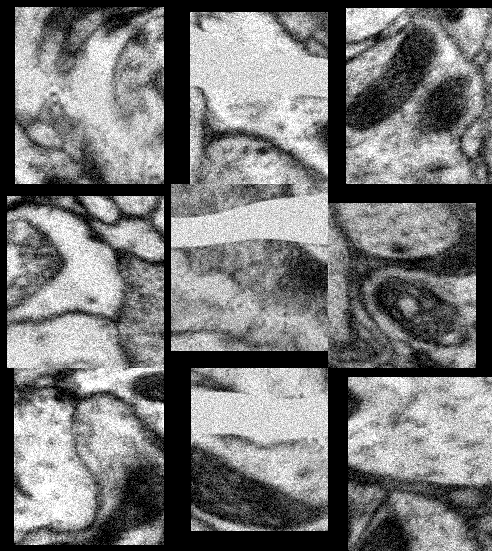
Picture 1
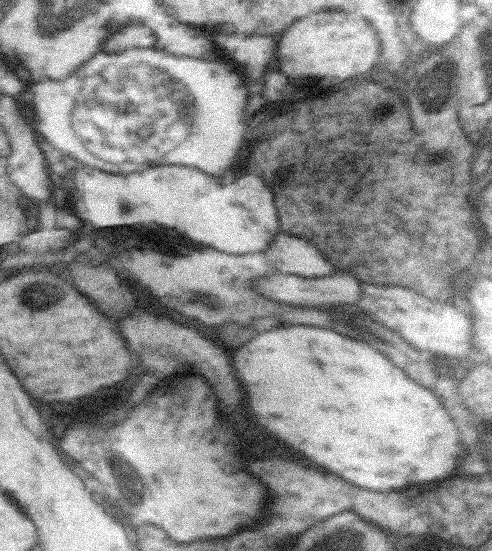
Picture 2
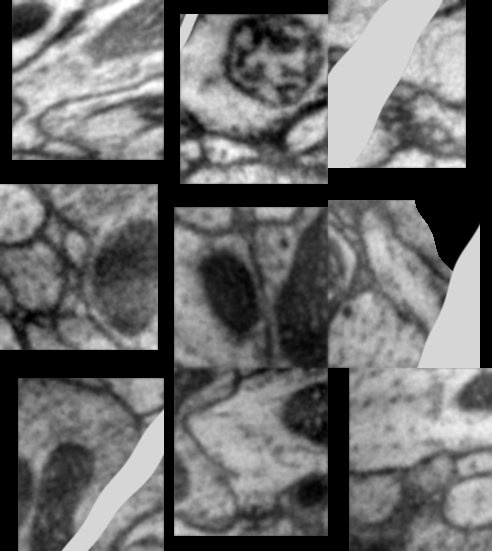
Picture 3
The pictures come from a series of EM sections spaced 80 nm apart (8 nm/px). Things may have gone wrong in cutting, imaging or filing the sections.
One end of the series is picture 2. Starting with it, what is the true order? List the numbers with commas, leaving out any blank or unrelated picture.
2, 1, 3

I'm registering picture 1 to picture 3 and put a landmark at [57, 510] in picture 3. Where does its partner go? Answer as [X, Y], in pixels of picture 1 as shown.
[396, 76]

